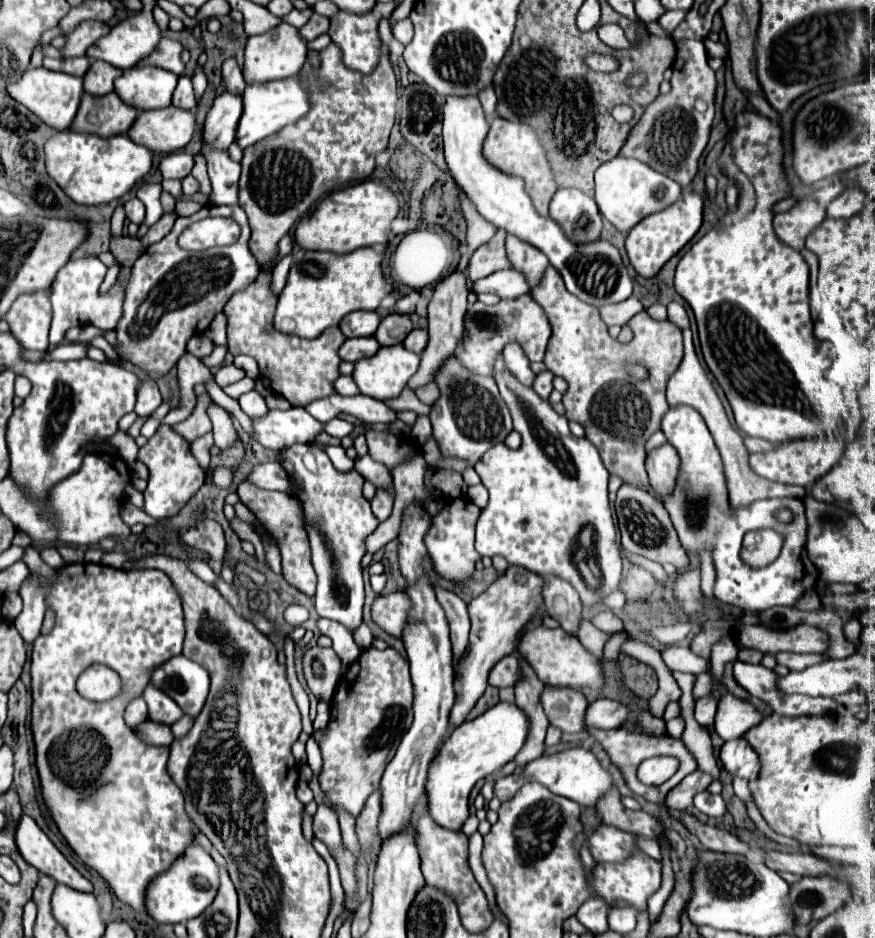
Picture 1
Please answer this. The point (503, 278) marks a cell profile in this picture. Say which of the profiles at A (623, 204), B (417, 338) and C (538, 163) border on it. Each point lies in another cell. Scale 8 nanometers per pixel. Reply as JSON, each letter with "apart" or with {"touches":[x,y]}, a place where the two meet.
{"A":"apart","B":"apart","C":"apart"}

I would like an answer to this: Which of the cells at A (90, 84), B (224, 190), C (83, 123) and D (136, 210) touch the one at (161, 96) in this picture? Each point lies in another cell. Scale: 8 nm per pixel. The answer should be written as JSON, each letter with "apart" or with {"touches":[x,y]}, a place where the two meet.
{"A":{"touches":[115,79]},"B":"apart","C":{"touches":[124,102]},"D":"apart"}

